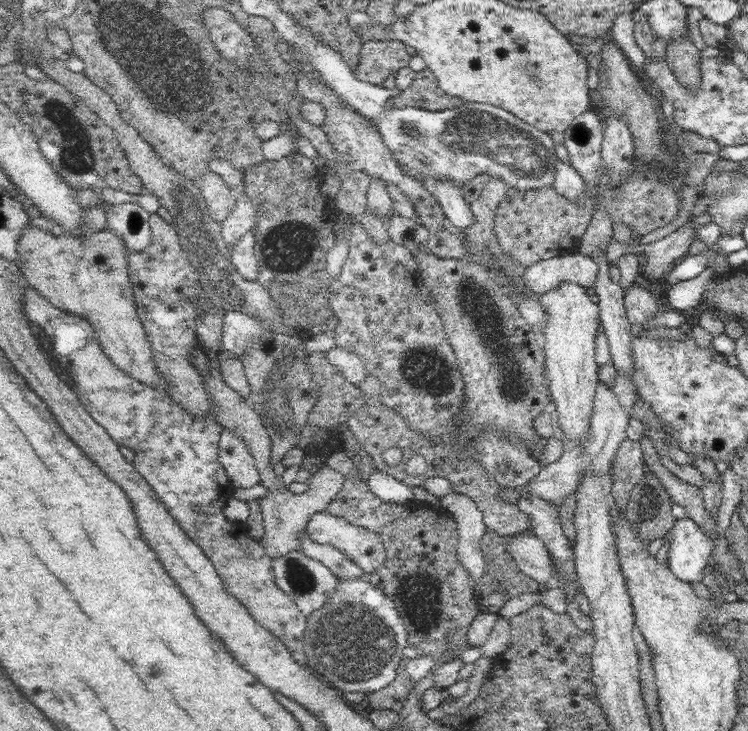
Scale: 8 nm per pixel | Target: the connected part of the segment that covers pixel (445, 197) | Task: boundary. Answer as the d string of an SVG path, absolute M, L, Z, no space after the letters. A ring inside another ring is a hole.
M436 179L430 185L446 218L464 230L473 223L473 213L464 200L463 189L450 179Z

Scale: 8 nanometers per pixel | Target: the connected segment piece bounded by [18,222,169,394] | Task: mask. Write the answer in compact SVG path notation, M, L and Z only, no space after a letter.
M29 222L24 227L22 234L19 236L18 254L19 254L19 264L21 264L21 272L22 272L22 275L24 276L23 280L26 282L26 285L28 287L36 289L36 291L41 296L44 296L53 306L56 306L56 308L58 308L59 310L66 311L68 313L82 315L83 318L86 318L90 322L91 327L94 328L94 331L96 331L96 335L98 335L98 343L100 343L100 345L102 345L102 349L104 349L104 353L106 353L106 355L114 362L114 364L116 364L116 367L118 367L118 369L128 373L128 375L138 379L138 381L142 381L142 383L146 383L154 388L160 387L162 389L166 389L166 393L169 394L169 392L167 392L167 390L169 389L169 384L165 380L163 380L163 378L161 378L161 376L157 373L157 370L155 369L156 363L154 363L154 357L152 357L151 344L150 344L150 342L148 342L148 339L146 338L143 325L141 324L141 321L139 320L139 316L138 316L138 313L135 308L134 291L132 291L132 285L130 284L129 274L127 271L127 256L129 255L129 249L125 246L125 242L113 230L110 230L109 228L105 228L103 230L96 231L96 232L92 233L91 235L84 235L82 237L76 236L76 235L70 235L70 233L66 233L66 232L62 233L59 236L55 236L54 234L51 234L50 232L46 232L46 230L43 230L42 228L39 228L38 226L34 226L34 224Z

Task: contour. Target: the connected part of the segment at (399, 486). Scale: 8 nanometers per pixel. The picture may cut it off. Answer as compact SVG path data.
M377 468L367 480L370 490L384 502L406 503L414 501L412 487L405 485L392 474L380 472Z

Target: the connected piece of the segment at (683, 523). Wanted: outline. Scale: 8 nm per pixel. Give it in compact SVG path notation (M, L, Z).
M690 517L676 519L672 526L668 564L673 574L686 583L700 583L706 566L713 562L716 533L700 529Z

